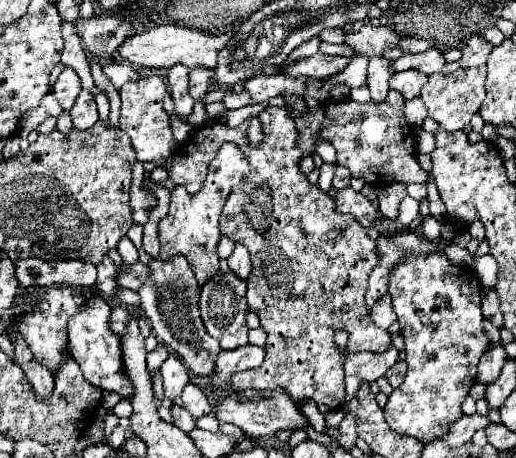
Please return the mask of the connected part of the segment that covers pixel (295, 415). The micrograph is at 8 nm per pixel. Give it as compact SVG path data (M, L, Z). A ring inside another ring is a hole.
M272 390L272 398L260 398L260 400L240 400L238 396L220 396L218 406L216 406L216 418L220 422L230 422L238 428L248 438L258 438L258 436L274 436L278 430L286 428L308 428L310 424L304 420L302 412L298 410L296 402L290 400L290 396L284 390Z

